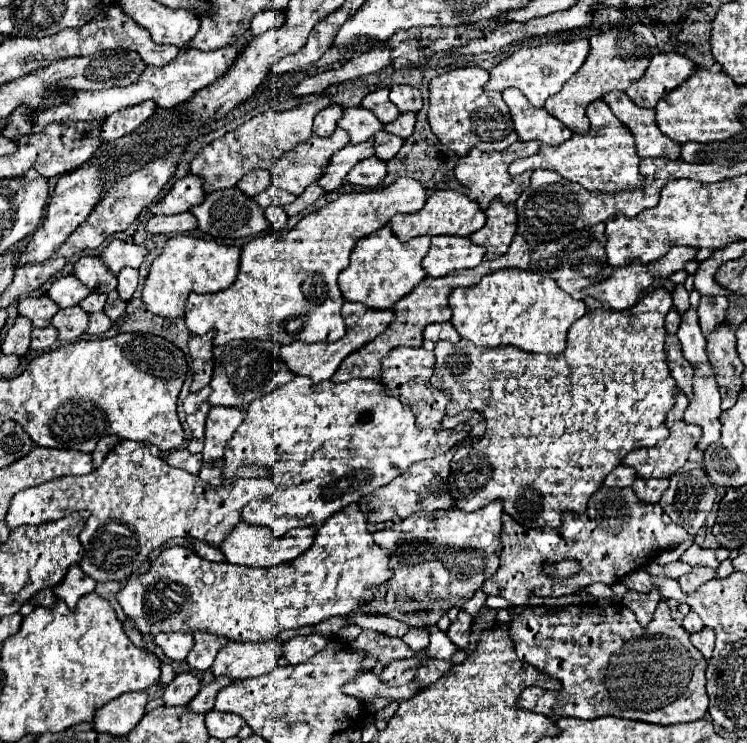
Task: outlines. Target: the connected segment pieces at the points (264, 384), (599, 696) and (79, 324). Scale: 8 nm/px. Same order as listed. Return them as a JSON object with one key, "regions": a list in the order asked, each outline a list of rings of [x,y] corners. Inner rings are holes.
{"regions":[[[[245,339],[229,341],[227,345],[213,347],[213,361],[215,361],[215,371],[209,383],[213,391],[207,399],[211,405],[223,405],[223,407],[249,405],[251,401],[271,393],[279,385],[293,379],[293,373],[285,367],[279,355],[279,345],[275,341],[245,341]]],[[[659,601],[655,615],[651,619],[651,623],[647,627],[643,627],[637,619],[635,613],[625,607],[625,605],[599,605],[599,603],[583,603],[583,605],[569,605],[569,607],[547,607],[547,605],[537,605],[537,607],[525,607],[521,613],[515,613],[515,609],[509,609],[513,619],[509,623],[509,635],[515,643],[515,651],[517,657],[523,663],[537,663],[539,669],[547,671],[551,677],[557,677],[561,681],[561,689],[559,691],[549,691],[549,689],[541,689],[541,687],[525,687],[517,699],[517,707],[533,711],[533,713],[541,713],[549,719],[561,719],[561,717],[579,717],[579,719],[597,719],[603,715],[615,715],[615,717],[623,717],[623,719],[639,719],[639,721],[647,721],[647,723],[657,723],[657,725],[673,725],[673,723],[689,723],[689,721],[697,721],[707,713],[709,707],[709,697],[705,691],[705,669],[707,669],[707,661],[703,659],[703,655],[699,655],[699,651],[691,645],[689,641],[689,633],[677,625],[671,617],[671,609],[665,601]]],[[[75,305],[69,309],[59,309],[59,313],[53,317],[51,325],[59,331],[61,341],[73,341],[87,329],[87,313]]]]}

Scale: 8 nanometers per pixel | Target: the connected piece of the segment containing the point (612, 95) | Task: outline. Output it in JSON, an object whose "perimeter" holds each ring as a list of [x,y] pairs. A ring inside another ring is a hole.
{"perimeter":[[[609,91],[603,95],[603,101],[611,107],[611,111],[627,125],[635,137],[637,153],[641,157],[667,157],[679,159],[679,143],[667,139],[657,123],[655,109],[643,109],[635,105],[623,91]]]}

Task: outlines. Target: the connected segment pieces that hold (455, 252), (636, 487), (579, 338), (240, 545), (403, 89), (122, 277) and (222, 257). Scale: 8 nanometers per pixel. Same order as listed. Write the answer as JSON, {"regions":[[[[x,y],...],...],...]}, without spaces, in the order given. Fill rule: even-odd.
{"regions":[[[[437,235],[431,237],[429,253],[423,257],[423,269],[431,277],[443,277],[455,269],[477,267],[483,261],[485,247],[469,241],[469,237]]],[[[635,479],[631,485],[639,501],[647,503],[659,503],[661,495],[667,491],[667,479]]],[[[659,287],[653,293],[647,293],[635,307],[631,309],[623,309],[623,311],[615,311],[615,309],[595,309],[585,313],[581,319],[577,319],[567,335],[567,347],[563,353],[559,355],[543,355],[543,353],[529,353],[529,351],[519,351],[519,347],[475,347],[473,343],[449,343],[449,341],[439,341],[435,343],[435,371],[431,375],[431,385],[435,389],[443,389],[443,391],[451,391],[451,401],[447,405],[447,413],[455,415],[463,409],[475,409],[481,411],[487,419],[487,431],[481,437],[481,441],[477,441],[475,445],[467,445],[467,447],[459,447],[459,451],[455,453],[453,461],[451,461],[451,475],[449,475],[449,483],[447,489],[451,491],[453,499],[455,499],[455,507],[461,511],[477,511],[483,505],[501,499],[503,501],[503,509],[505,513],[509,513],[513,519],[517,519],[519,523],[527,525],[527,527],[559,527],[561,525],[561,513],[565,511],[573,511],[577,515],[585,513],[587,501],[589,497],[601,487],[601,481],[623,461],[623,457],[639,447],[653,447],[657,441],[665,439],[669,435],[669,429],[665,425],[665,417],[667,411],[673,407],[675,401],[675,391],[677,391],[677,383],[669,373],[667,361],[665,361],[665,317],[669,313],[669,309],[673,307],[671,303],[671,293],[663,287]]],[[[245,521],[237,523],[231,533],[227,535],[227,539],[223,539],[223,543],[219,543],[219,551],[225,555],[225,561],[235,563],[235,565],[247,565],[247,567],[275,567],[281,565],[285,561],[295,559],[297,555],[301,555],[305,549],[311,547],[313,537],[315,537],[317,527],[303,527],[303,529],[295,529],[289,531],[283,537],[275,537],[271,533],[271,529],[267,527],[255,527],[249,525]]],[[[411,85],[391,87],[391,101],[399,107],[401,113],[419,113],[423,107],[421,91],[411,87]]],[[[125,267],[125,269],[121,269],[121,273],[117,275],[117,281],[119,281],[119,285],[117,285],[119,297],[121,297],[123,301],[129,301],[131,295],[135,293],[135,289],[137,289],[139,271],[137,271],[137,269],[131,269],[131,267]]],[[[190,234],[171,237],[161,255],[149,267],[143,285],[143,303],[161,317],[183,317],[189,293],[217,293],[231,287],[239,273],[239,247],[227,246],[214,240],[199,239]]]]}

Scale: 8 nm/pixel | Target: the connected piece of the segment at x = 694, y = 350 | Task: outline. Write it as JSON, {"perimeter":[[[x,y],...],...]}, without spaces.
{"perimeter":[[[689,309],[683,319],[681,319],[681,325],[679,325],[679,331],[677,331],[677,337],[681,341],[681,347],[683,347],[683,357],[693,365],[711,365],[707,363],[707,351],[705,351],[705,337],[699,329],[699,319],[697,319],[697,313],[695,309]]]}

